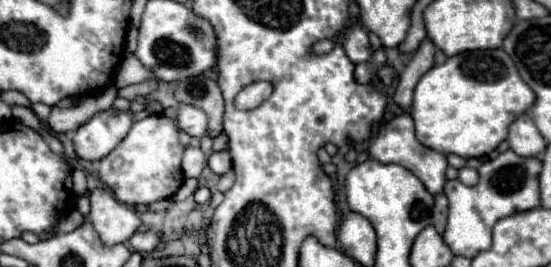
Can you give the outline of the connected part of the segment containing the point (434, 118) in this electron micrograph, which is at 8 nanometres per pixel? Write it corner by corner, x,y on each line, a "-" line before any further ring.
503,48
473,50
435,64
419,84
411,104
417,140
439,154
457,154
461,158
483,158
507,138
507,128
517,114
523,114
535,102
533,90
521,80
517,68

